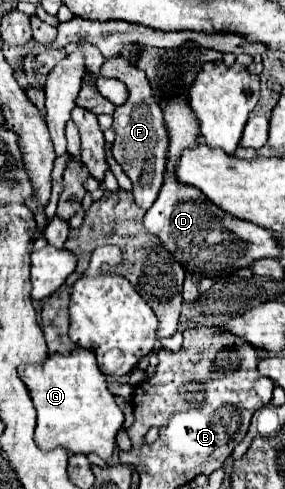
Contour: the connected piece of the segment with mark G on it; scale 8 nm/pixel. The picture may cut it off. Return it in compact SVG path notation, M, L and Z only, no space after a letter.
M74 348L70 354L48 354L48 358L42 364L24 364L18 368L20 380L26 384L30 398L34 402L38 424L36 424L36 444L42 450L52 448L66 448L70 454L98 454L102 460L108 460L116 448L116 434L122 428L124 414L118 408L114 394L108 390L106 376L98 370L96 356L90 352L90 348Z

